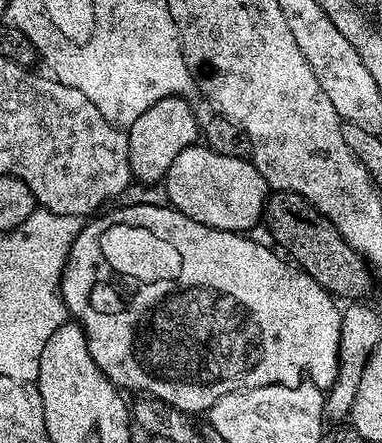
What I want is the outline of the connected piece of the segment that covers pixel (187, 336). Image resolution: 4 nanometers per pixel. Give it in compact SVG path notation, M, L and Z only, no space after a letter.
M147 204L147 206L126 206L123 210L114 210L107 218L102 218L99 222L87 221L78 236L72 248L70 249L70 260L66 264L66 270L62 273L62 300L66 304L67 311L76 319L79 326L86 334L88 340L88 352L92 352L92 360L104 372L104 376L108 376L108 380L113 384L126 390L139 390L137 393L142 396L157 398L159 402L166 402L175 410L181 410L187 416L195 416L201 412L209 411L214 402L220 396L224 396L228 392L236 392L237 390L251 390L252 388L260 388L261 386L277 386L279 384L298 384L303 381L302 374L307 374L309 385L315 386L317 390L327 391L330 385L336 380L336 372L338 371L338 349L340 348L340 324L342 323L342 310L339 303L326 291L322 286L317 286L316 280L312 280L303 275L302 271L292 268L291 263L278 262L278 258L274 254L270 254L270 250L266 246L254 246L252 239L248 238L245 233L234 233L232 231L218 231L212 227L206 227L204 224L197 223L196 220L190 219L188 216L175 210L173 206L155 206Z

